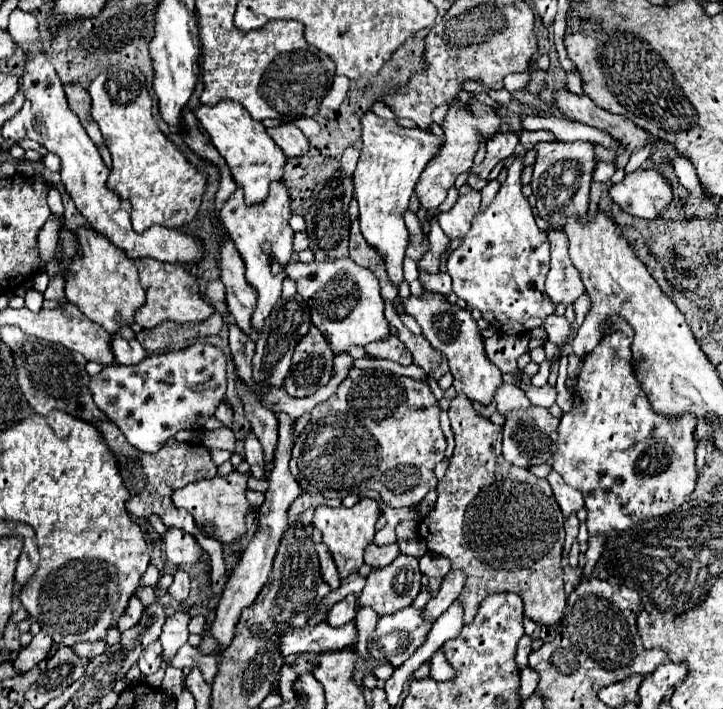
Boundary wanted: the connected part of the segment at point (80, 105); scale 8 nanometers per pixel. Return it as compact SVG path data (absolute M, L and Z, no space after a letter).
M64 84L64 92L66 92L66 98L68 98L68 104L70 108L76 112L76 116L80 118L82 126L86 128L88 136L92 138L92 142L96 142L96 146L100 146L104 140L102 140L102 134L100 134L100 128L98 124L92 120L90 116L90 94L88 90L84 90L82 86L78 84Z

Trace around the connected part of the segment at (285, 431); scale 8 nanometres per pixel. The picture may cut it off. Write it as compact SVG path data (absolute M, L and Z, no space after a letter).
M278 414L278 420L280 420L280 438L278 438L278 446L276 446L276 452L274 452L274 460L272 460L272 466L270 466L270 472L268 472L268 490L264 494L264 504L260 506L260 532L256 532L256 536L250 540L248 548L244 550L238 566L234 568L224 592L222 592L222 598L220 598L220 604L216 608L216 618L212 622L212 626L208 628L208 634L218 642L218 654L222 654L232 638L234 638L234 632L236 632L236 624L240 620L240 614L246 606L252 606L258 592L262 590L262 584L268 580L270 572L272 572L272 560L276 556L276 548L280 544L280 536L284 534L284 528L288 528L288 516L286 516L286 510L288 506L292 504L292 500L296 496L300 496L300 484L296 482L296 478L290 474L290 468L288 468L288 462L290 462L290 452L292 452L292 446L294 446L294 424L296 420L288 414Z

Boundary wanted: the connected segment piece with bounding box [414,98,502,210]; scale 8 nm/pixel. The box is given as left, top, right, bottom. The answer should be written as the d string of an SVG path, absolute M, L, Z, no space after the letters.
M470 100L466 104L460 104L456 102L444 122L442 122L442 128L444 128L444 144L442 144L442 152L440 156L432 158L426 166L426 170L422 172L418 184L416 184L416 194L420 198L420 204L426 208L426 210L436 210L444 198L446 198L446 192L454 186L454 180L458 174L462 172L468 172L472 166L474 166L474 156L480 148L480 142L488 142L490 138L496 136L498 128L502 124L502 118L500 114L496 112L496 108L480 102L480 100Z

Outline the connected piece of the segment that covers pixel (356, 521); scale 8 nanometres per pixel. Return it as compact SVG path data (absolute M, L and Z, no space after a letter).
M362 498L352 508L344 508L344 506L338 506L338 508L320 506L320 508L316 508L314 528L318 528L322 532L322 542L330 548L340 578L346 578L346 576L358 572L358 568L362 566L364 550L374 540L374 534L376 534L374 524L376 524L378 516L380 516L378 502L372 498Z

